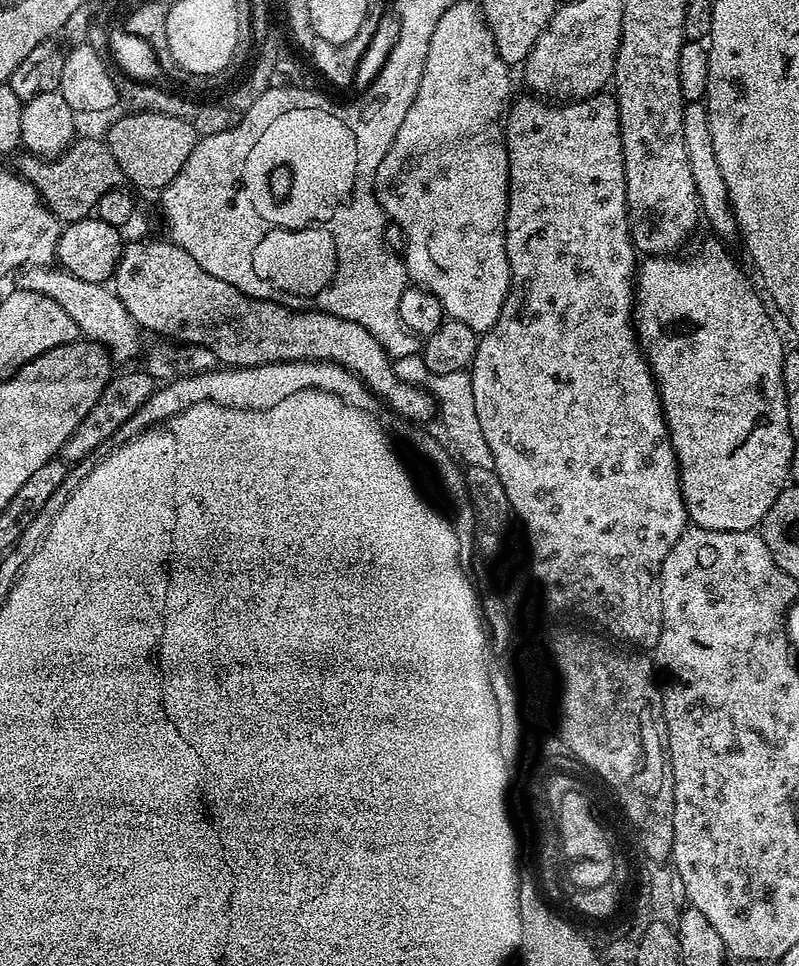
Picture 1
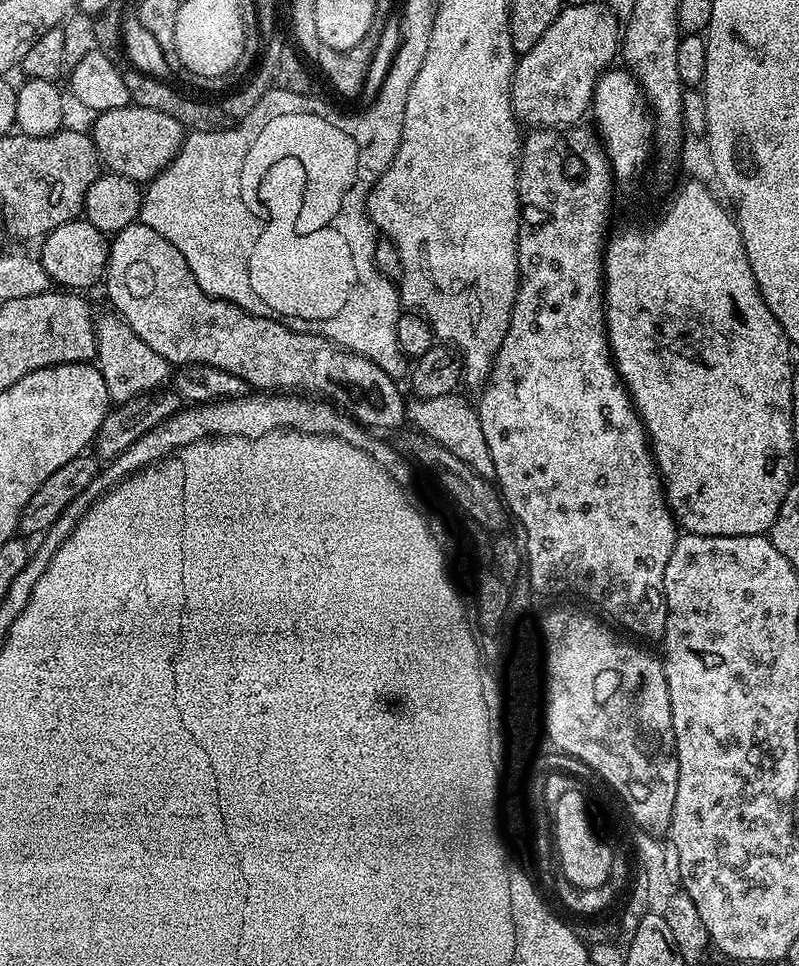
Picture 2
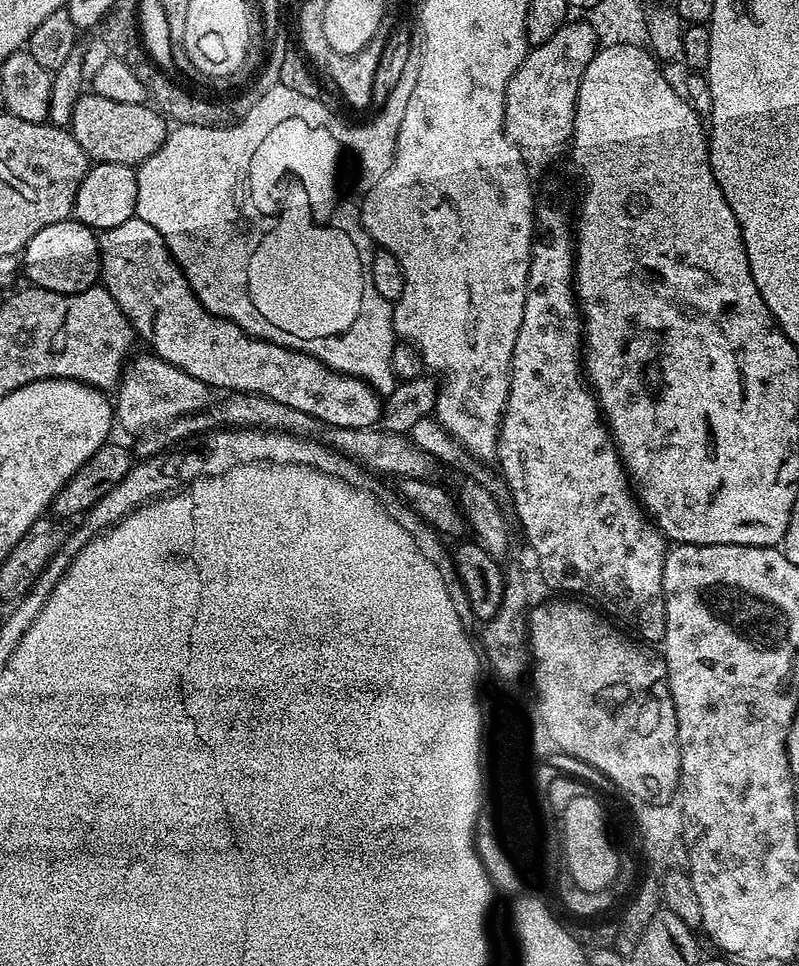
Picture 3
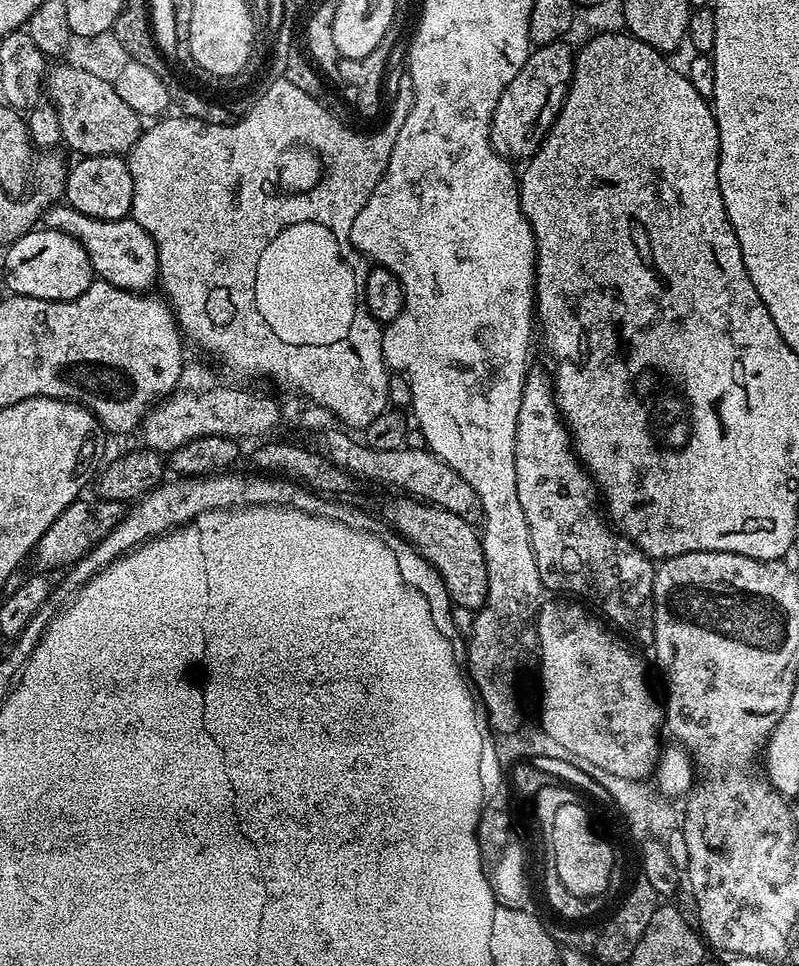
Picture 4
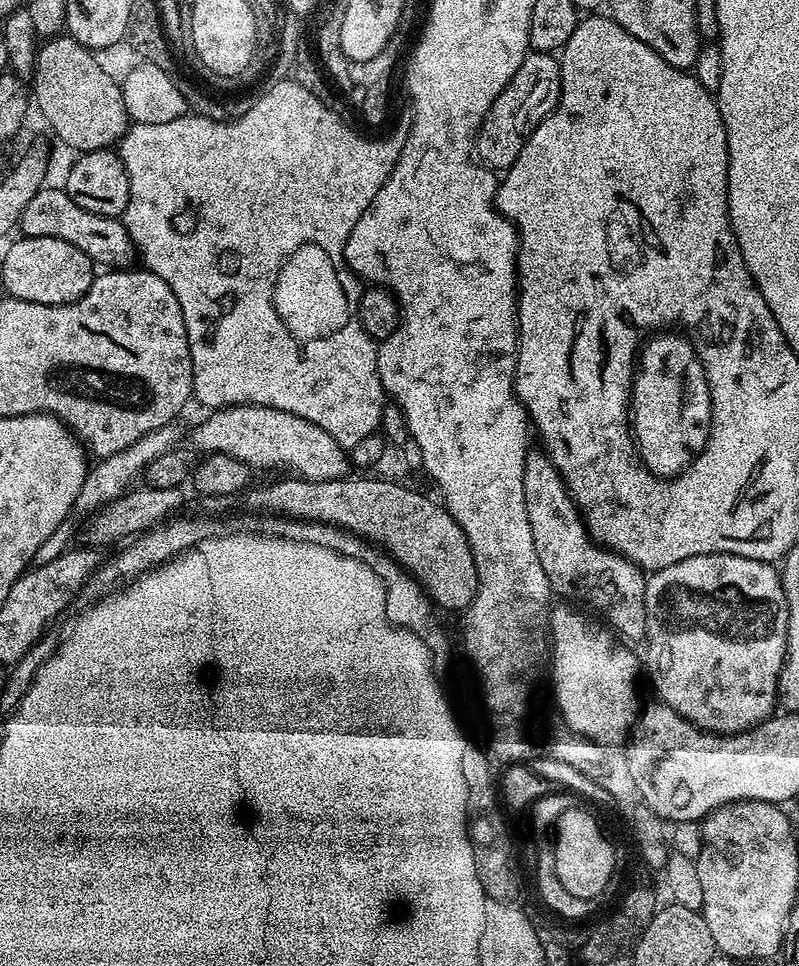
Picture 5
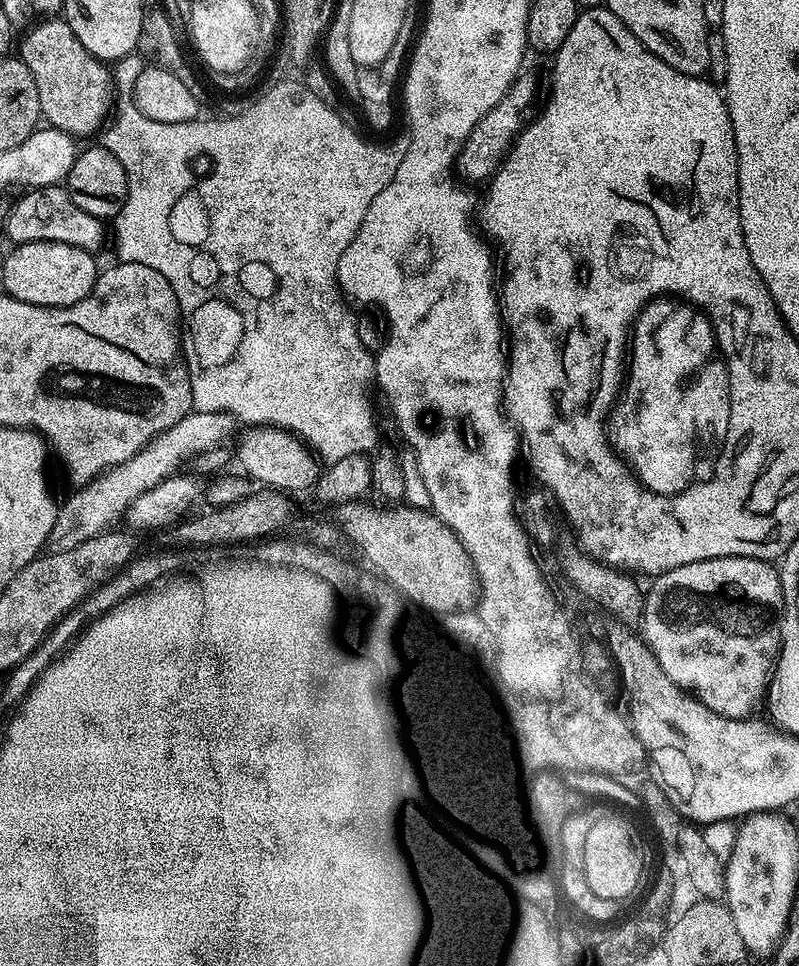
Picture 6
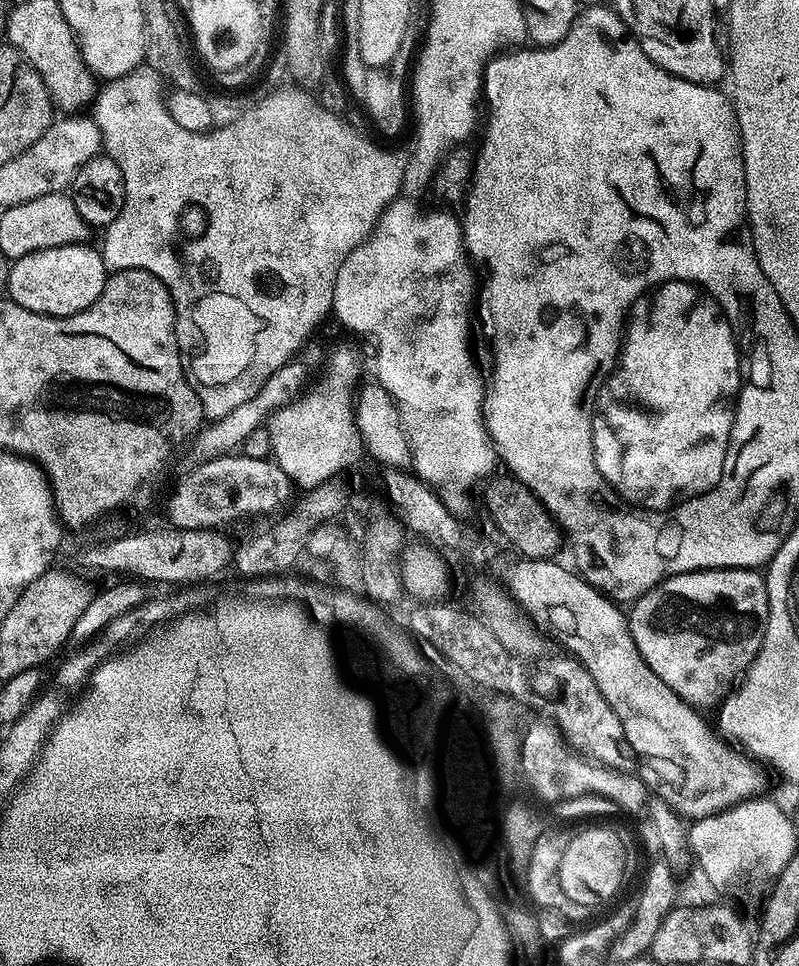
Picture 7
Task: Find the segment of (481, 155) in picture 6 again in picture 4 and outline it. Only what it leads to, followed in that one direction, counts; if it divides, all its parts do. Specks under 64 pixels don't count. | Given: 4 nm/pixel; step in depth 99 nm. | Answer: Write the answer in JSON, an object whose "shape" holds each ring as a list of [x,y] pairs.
{"shape":[[[564,42],[541,44],[529,51],[528,61],[514,82],[506,86],[502,98],[498,98],[498,106],[492,115],[492,149],[498,155],[505,158],[531,157],[556,121],[557,114],[564,106],[564,99],[568,97],[568,88],[572,85],[574,52],[566,45]]]}

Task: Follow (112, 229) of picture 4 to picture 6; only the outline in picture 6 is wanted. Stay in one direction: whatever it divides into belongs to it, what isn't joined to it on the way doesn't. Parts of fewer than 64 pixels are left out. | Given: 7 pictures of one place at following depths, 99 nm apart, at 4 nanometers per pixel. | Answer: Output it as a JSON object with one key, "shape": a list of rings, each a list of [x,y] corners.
{"shape":[[[67,187],[34,188],[23,193],[24,196],[8,212],[4,220],[4,232],[12,239],[13,245],[26,242],[66,242],[93,254],[99,253],[104,244],[105,221],[86,214],[79,206],[74,206]]]}

